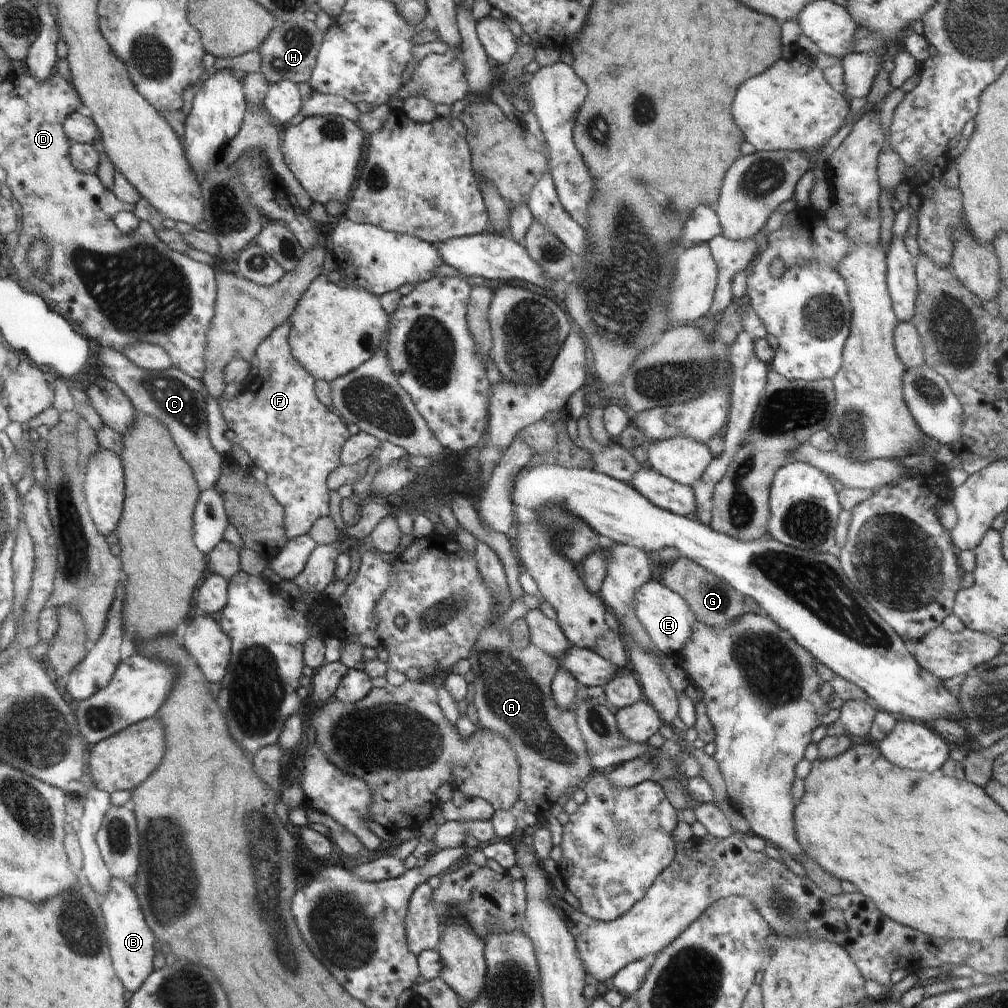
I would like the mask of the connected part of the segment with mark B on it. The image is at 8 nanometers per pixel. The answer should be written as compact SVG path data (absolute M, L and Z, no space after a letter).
M111 877L107 893L100 900L101 911L106 919L107 937L108 942L111 943L115 971L130 994L142 988L143 982L154 972L152 959L158 944L154 931L145 921L136 896L130 882Z

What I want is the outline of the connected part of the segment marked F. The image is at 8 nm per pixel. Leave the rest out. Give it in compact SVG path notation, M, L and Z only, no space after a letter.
M291 318L288 322L280 325L278 328L270 334L270 336L262 342L262 344L258 348L258 352L255 353L254 362L255 369L253 369L250 378L244 382L243 389L241 392L234 396L233 398L222 397L223 394L218 398L218 403L220 410L223 414L223 418L226 421L226 424L229 430L234 435L231 440L233 442L237 442L248 452L248 456L252 458L254 466L260 466L264 472L266 472L266 483L265 485L270 489L270 492L273 494L273 497L285 508L285 535L288 540L302 536L308 535L309 530L312 528L312 525L318 518L328 515L328 504L330 504L330 498L328 498L328 494L330 494L330 490L326 488L326 478L330 476L332 472L334 472L334 468L338 466L338 462L340 462L340 448L342 448L342 444L346 444L348 440L348 430L346 430L346 426L344 426L344 422L342 422L341 416L336 416L334 412L330 412L326 405L323 402L320 402L318 395L315 393L315 378L296 360L295 355L291 350L290 343L290 330L292 330L292 322Z

